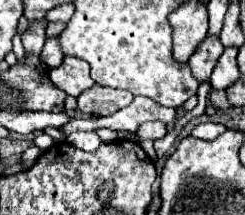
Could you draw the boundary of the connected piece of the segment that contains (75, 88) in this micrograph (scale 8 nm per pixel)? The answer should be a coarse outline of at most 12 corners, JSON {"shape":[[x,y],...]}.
{"shape":[[78,58],[48,74],[68,96],[80,96],[94,84],[90,66]]}

